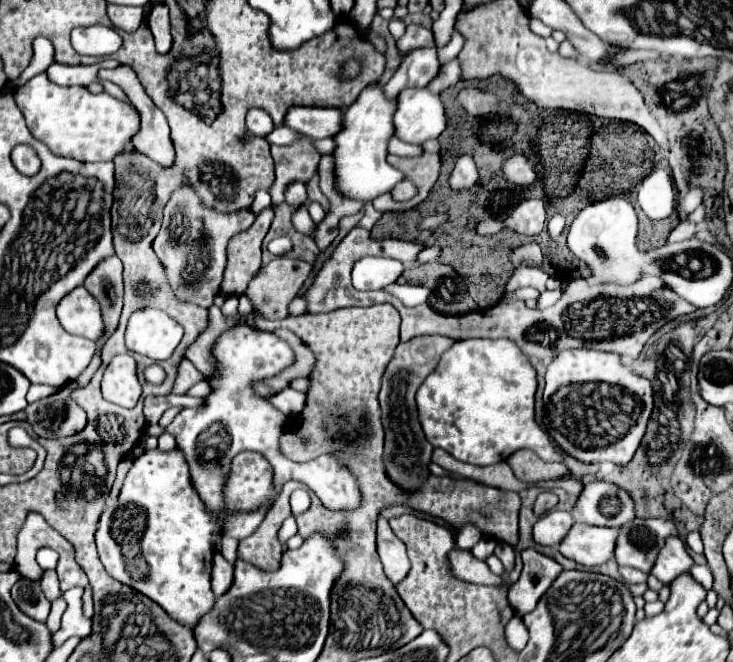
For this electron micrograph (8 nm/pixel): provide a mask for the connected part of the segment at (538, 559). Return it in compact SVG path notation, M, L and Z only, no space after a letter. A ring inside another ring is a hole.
M531 547L521 551L521 559L523 559L523 571L519 581L513 583L511 587L509 601L511 605L515 605L515 611L529 613L563 567L551 557L537 553Z

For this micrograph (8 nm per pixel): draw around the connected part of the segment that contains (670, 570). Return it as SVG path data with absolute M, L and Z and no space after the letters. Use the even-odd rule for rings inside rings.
M667 537L661 547L655 565L651 567L651 575L655 575L661 583L669 585L679 573L685 573L693 567L693 559L687 555L685 545L679 537Z

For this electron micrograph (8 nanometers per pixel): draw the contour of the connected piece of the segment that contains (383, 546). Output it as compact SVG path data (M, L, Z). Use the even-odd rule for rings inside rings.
M379 515L377 519L377 553L383 563L387 579L391 583L399 583L407 575L409 559L405 553L405 545L389 529L389 523L383 515Z

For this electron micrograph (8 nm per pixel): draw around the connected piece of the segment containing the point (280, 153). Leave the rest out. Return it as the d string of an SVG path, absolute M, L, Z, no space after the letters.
M307 137L287 147L271 145L271 151L275 161L275 185L269 193L273 197L273 205L279 205L285 199L285 185L289 185L291 181L309 181L311 175L317 171L321 155L313 149L313 141Z

